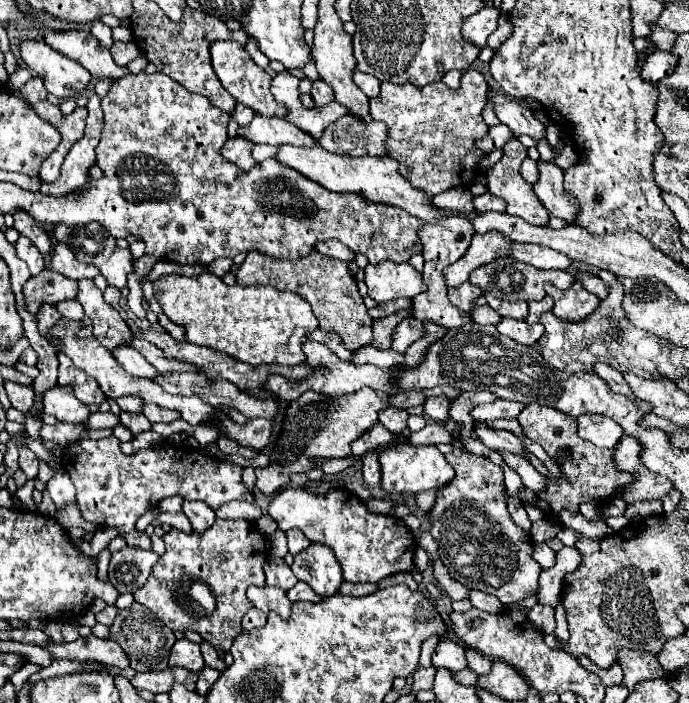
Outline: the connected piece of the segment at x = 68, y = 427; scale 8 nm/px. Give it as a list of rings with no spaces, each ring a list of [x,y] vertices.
[[[56,423],[56,425],[42,425],[40,429],[40,435],[42,439],[52,439],[52,441],[58,441],[62,447],[78,441],[84,433],[88,433],[90,429],[88,427],[82,427],[82,425],[74,425],[74,423]]]

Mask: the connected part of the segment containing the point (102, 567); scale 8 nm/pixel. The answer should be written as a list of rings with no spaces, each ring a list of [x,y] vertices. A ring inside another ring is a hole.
[[[104,547],[104,549],[98,553],[98,577],[100,577],[102,581],[108,581],[108,577],[106,577],[108,561],[110,561],[110,551],[108,551],[108,547]]]

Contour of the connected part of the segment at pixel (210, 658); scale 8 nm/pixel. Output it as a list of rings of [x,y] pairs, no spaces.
[[[206,641],[206,643],[202,643],[200,645],[202,647],[202,655],[204,655],[204,661],[206,661],[206,665],[208,667],[212,667],[212,669],[216,669],[216,671],[226,671],[228,667],[226,667],[226,663],[218,657],[218,653],[216,653],[216,649]]]

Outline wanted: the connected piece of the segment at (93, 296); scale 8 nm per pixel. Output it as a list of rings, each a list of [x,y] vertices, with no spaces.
[[[82,279],[78,283],[80,291],[76,301],[82,303],[84,313],[92,319],[94,335],[98,337],[98,341],[102,339],[102,345],[106,345],[106,349],[110,351],[118,347],[130,347],[130,339],[134,337],[134,333],[120,317],[120,313],[104,301],[102,291],[94,285],[92,279]]]

